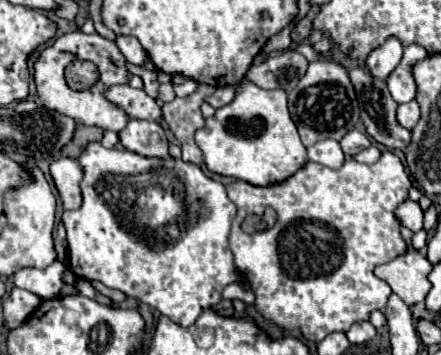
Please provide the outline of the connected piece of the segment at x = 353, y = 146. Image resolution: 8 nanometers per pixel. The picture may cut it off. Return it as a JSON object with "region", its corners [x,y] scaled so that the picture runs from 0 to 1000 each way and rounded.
{"region":[[[798,366],[798,372],[789,372],[789,383],[780,383],[776,394],[771,394],[771,411],[776,411],[776,428],[785,434],[785,439],[803,439],[803,434],[812,434],[812,428],[821,428],[825,417],[834,417],[844,400],[816,372],[816,366]]]}

